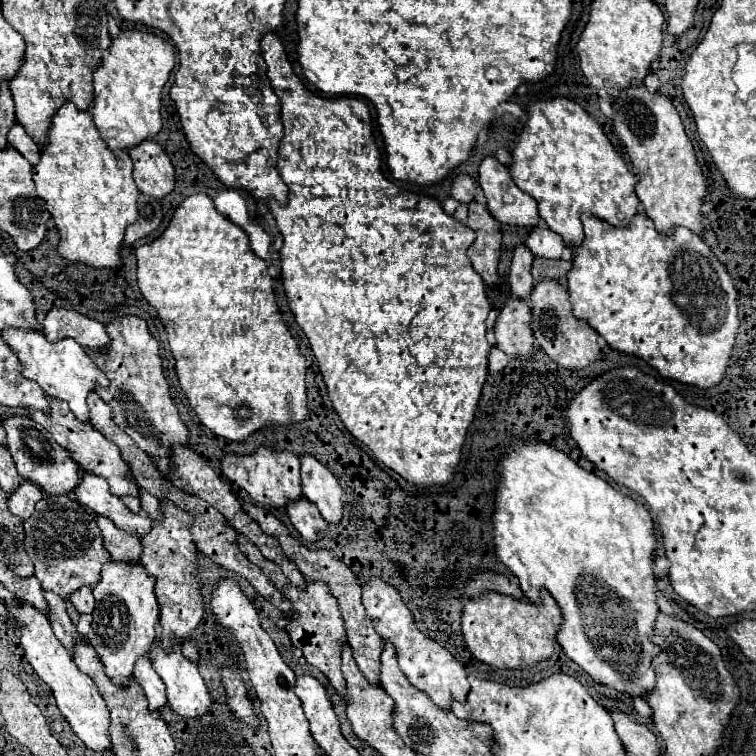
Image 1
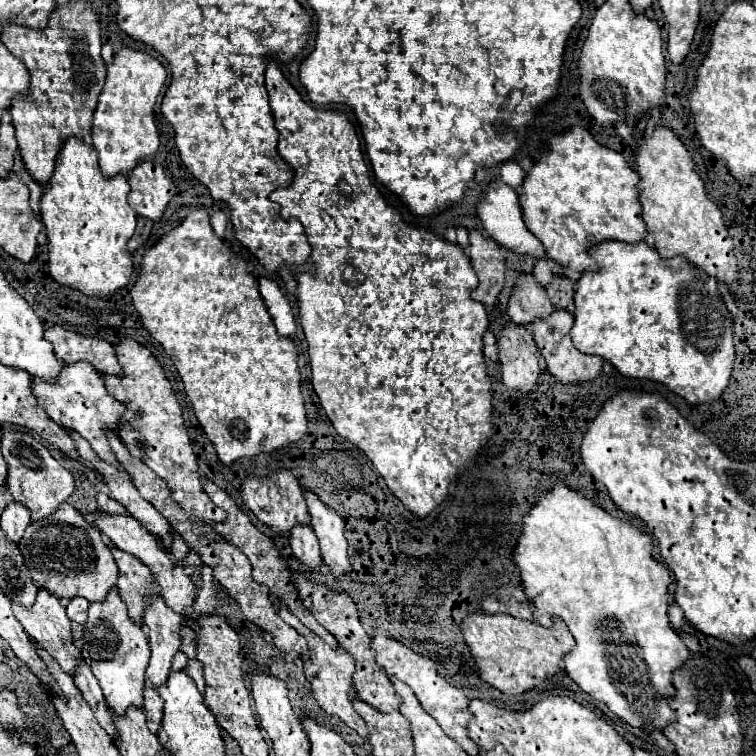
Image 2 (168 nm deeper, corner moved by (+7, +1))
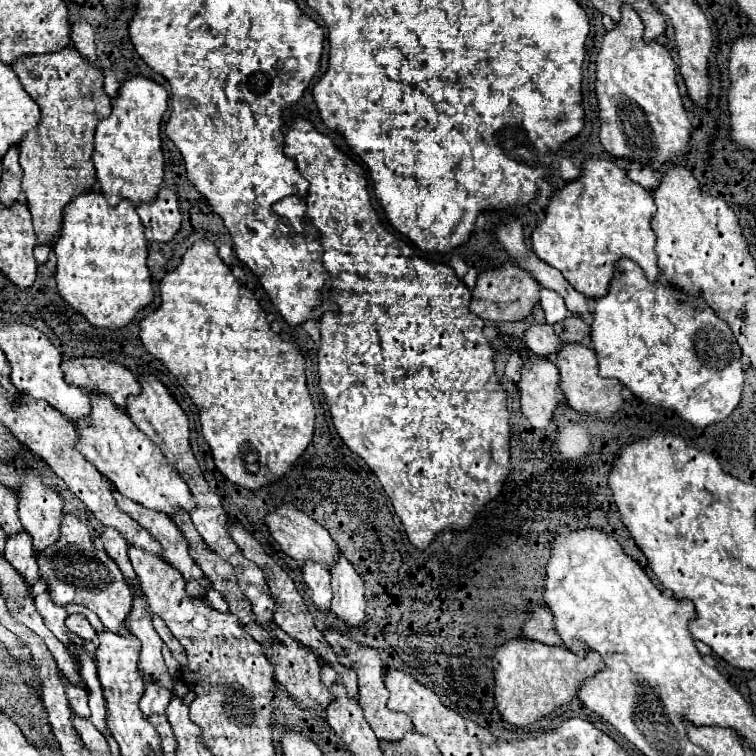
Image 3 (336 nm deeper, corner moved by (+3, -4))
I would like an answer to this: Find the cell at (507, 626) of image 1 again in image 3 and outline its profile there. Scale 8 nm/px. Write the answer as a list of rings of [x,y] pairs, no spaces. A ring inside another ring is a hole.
[[[530,639],[508,641],[494,651],[498,711],[510,725],[530,727],[534,721],[540,721],[558,707],[570,703],[576,697],[582,681],[594,677],[602,669],[602,657],[592,651],[586,657],[580,657],[566,647],[550,647]]]

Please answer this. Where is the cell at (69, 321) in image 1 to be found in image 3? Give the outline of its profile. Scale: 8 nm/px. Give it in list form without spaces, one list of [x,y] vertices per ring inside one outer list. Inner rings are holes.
[[[80,357],[62,363],[64,377],[70,385],[92,393],[104,393],[112,399],[118,409],[126,409],[128,395],[140,395],[142,387],[138,379],[122,365],[106,359]]]

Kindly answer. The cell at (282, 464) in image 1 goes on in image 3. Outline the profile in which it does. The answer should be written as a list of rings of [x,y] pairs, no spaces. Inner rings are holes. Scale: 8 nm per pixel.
[[[282,505],[278,507],[274,513],[270,513],[266,517],[266,525],[272,533],[272,537],[276,539],[276,543],[280,545],[280,549],[296,559],[296,561],[316,561],[316,563],[322,563],[326,569],[330,569],[332,565],[336,565],[336,553],[338,553],[338,545],[334,543],[334,539],[330,537],[330,533],[320,525],[316,523],[314,519],[310,519],[306,513],[298,511],[294,505]]]

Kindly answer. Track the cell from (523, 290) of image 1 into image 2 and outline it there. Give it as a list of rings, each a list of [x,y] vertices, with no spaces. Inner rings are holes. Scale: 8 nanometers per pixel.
[[[520,274],[508,300],[508,316],[516,324],[530,324],[536,316],[548,316],[550,312],[552,304],[546,290],[536,284],[532,274]]]

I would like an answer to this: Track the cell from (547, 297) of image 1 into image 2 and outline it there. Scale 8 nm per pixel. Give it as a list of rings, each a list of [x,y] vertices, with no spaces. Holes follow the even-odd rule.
[[[552,310],[550,316],[546,318],[536,318],[530,326],[532,326],[532,336],[534,342],[540,350],[540,354],[544,356],[546,362],[546,370],[552,372],[552,376],[556,376],[556,380],[570,384],[570,382],[586,382],[586,380],[594,380],[600,370],[602,370],[602,358],[600,356],[588,356],[584,352],[580,352],[568,336],[570,328],[572,328],[572,314],[568,310]]]

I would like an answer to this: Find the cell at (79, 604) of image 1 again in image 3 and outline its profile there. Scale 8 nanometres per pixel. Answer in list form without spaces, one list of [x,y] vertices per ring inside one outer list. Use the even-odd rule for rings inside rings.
[[[68,615],[66,627],[82,639],[88,639],[88,641],[96,639],[96,631],[92,629],[92,625],[88,623],[88,619],[84,615]]]

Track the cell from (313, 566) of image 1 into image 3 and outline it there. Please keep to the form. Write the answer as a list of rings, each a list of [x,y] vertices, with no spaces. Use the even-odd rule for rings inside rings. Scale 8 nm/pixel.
[[[326,629],[324,631],[324,637],[326,641],[332,645],[334,653],[338,655],[338,661],[348,667],[348,669],[354,669],[358,673],[358,687],[360,687],[360,707],[364,711],[364,719],[370,723],[372,731],[376,733],[378,739],[382,741],[400,741],[408,731],[414,731],[412,727],[412,721],[408,715],[404,713],[394,713],[390,709],[386,709],[386,701],[388,701],[388,689],[384,685],[384,667],[382,667],[382,661],[380,661],[380,655],[376,649],[372,647],[364,647],[356,641],[352,641],[348,635],[342,635],[338,631],[332,631],[332,629]]]

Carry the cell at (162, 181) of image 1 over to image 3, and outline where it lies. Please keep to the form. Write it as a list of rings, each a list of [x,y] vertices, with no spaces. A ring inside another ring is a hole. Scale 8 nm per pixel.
[[[162,187],[158,197],[152,203],[142,203],[136,207],[142,223],[144,223],[144,235],[150,243],[168,243],[174,239],[174,235],[180,231],[182,215],[178,209],[176,195]]]

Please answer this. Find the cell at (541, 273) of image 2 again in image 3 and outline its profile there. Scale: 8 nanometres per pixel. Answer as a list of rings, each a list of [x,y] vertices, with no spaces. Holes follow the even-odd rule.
[[[541,288],[540,290],[540,305],[546,313],[546,323],[548,325],[554,325],[558,321],[564,321],[570,313],[564,305],[564,299],[560,295],[556,295],[556,292]]]

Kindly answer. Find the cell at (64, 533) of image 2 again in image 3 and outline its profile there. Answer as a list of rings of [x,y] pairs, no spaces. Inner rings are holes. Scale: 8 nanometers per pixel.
[[[64,515],[60,539],[54,547],[36,555],[42,579],[48,583],[48,591],[56,605],[80,603],[94,611],[108,631],[120,633],[126,627],[126,619],[132,605],[132,591],[122,577],[118,565],[106,555],[106,551],[96,551],[88,527],[74,515]]]

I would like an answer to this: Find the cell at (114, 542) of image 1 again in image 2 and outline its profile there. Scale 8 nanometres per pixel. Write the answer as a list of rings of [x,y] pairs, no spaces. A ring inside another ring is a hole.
[[[112,546],[112,556],[120,568],[118,574],[118,590],[122,600],[128,606],[128,612],[132,616],[132,620],[142,622],[142,614],[144,614],[144,596],[150,592],[150,584],[152,584],[152,574],[150,568],[144,566],[144,562],[136,560],[136,556],[118,550],[116,546]]]

